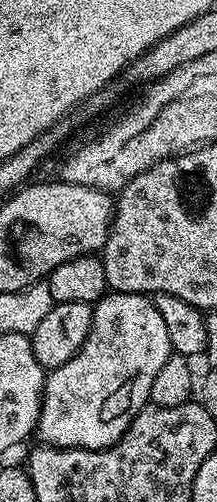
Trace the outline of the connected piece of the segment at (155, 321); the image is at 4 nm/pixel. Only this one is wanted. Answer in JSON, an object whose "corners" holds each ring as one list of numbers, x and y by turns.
{"corners":[[106,293,102,299,98,299,96,303,92,304,92,309,91,331,87,337,87,341,83,341,79,353,75,353,75,357,71,357,71,361,67,361,67,365,59,365,55,370,48,372,45,376,45,388,41,394,41,412,37,418,37,429,35,432,36,438,41,438,38,440,42,444,51,447,78,447,79,449,87,449,88,451,98,451,99,449,118,443,123,437,123,433,131,425,133,418,149,403,151,381,155,381,159,369,163,369,163,361,167,361,173,351,171,341,167,337,167,325,163,325,163,317,159,317,159,309,154,305,150,296]]}

